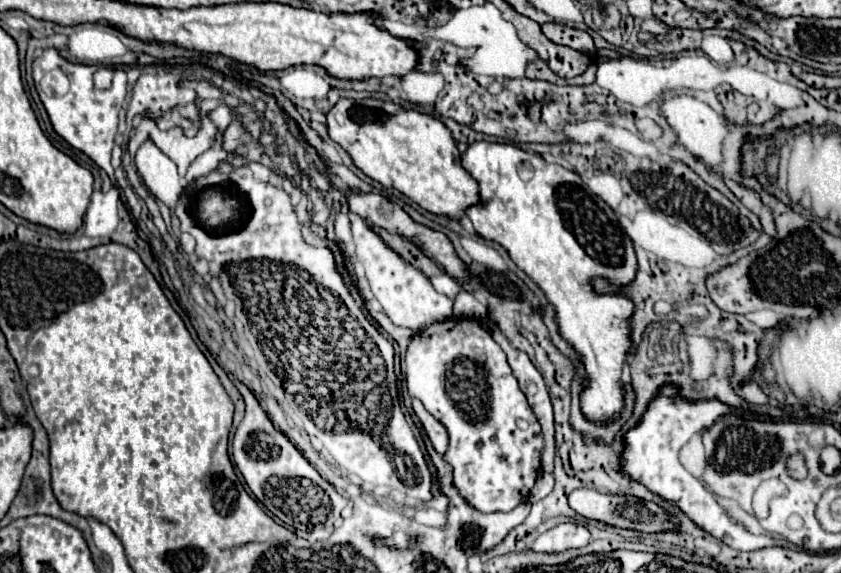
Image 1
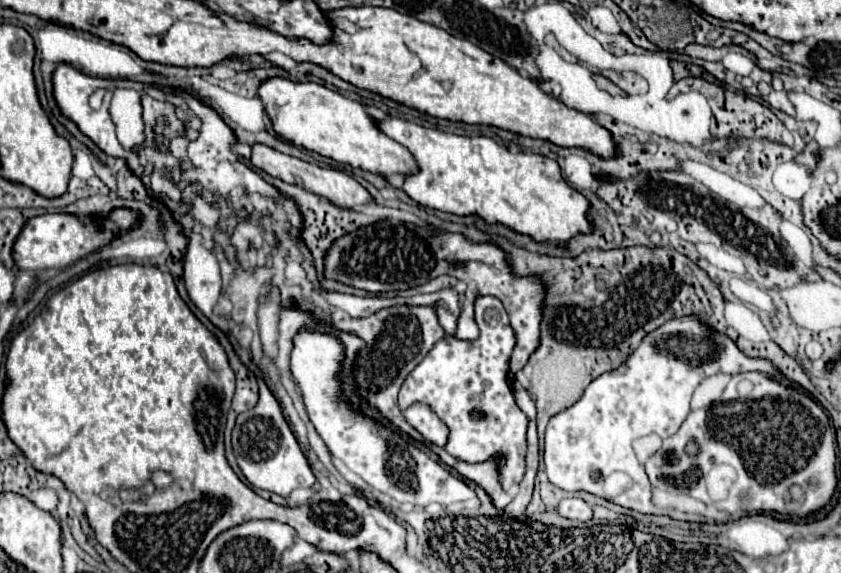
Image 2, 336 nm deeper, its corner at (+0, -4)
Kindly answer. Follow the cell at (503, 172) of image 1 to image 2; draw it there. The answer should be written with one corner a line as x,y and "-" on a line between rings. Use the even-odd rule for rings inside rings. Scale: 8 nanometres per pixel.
388,116
384,120
374,118
374,122
386,136
400,142
414,156
414,160
418,164
418,172
406,174
404,184
402,184
402,190
414,202
428,206
428,208
442,210
442,212
452,212
458,216
478,214
486,222
502,222
502,224
510,226
512,230
528,234
540,242
550,240
556,244
564,244
568,238
576,236
578,232
590,232
590,222
586,218
590,202
580,192
572,190
564,182
556,160
550,160
550,158
538,156
538,154
526,154
526,152
512,154
504,146
498,146
492,138
448,134
448,132
440,132
434,128
418,126
414,122
398,118
398,116

